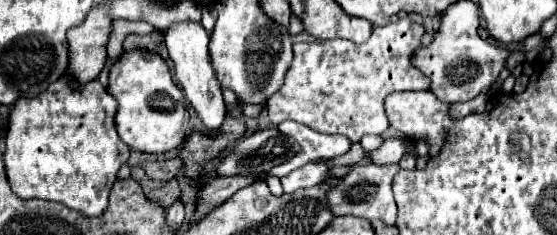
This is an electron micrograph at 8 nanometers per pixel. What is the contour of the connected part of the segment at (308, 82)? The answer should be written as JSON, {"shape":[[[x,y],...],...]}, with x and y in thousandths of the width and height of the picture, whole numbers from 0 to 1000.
{"shape":[[[732,68],[715,77],[693,111],[671,119],[668,153],[654,187],[636,187],[628,170],[582,170],[582,179],[535,179],[528,187],[528,255],[513,315],[510,366],[478,434],[485,477],[485,519],[503,528],[510,502],[542,519],[546,536],[578,562],[578,570],[614,570],[632,613],[646,604],[657,570],[689,570],[697,528],[689,426],[697,400],[715,383],[768,383],[772,332],[765,332],[743,272],[740,230],[758,187],[758,153],[765,145],[758,102],[740,94]]]}

